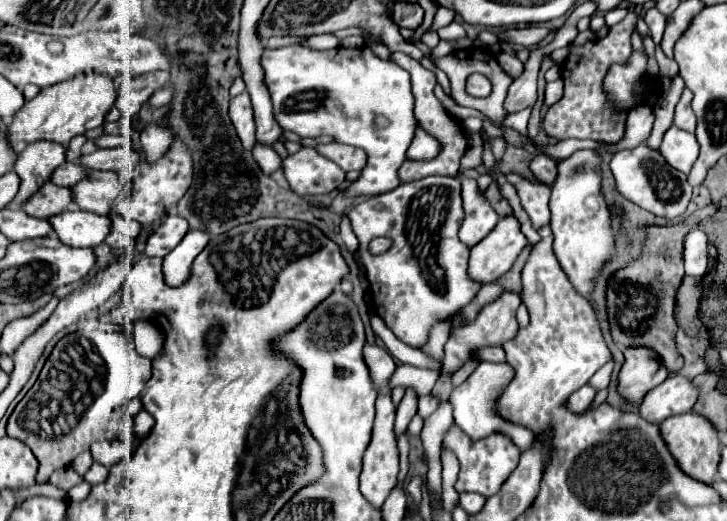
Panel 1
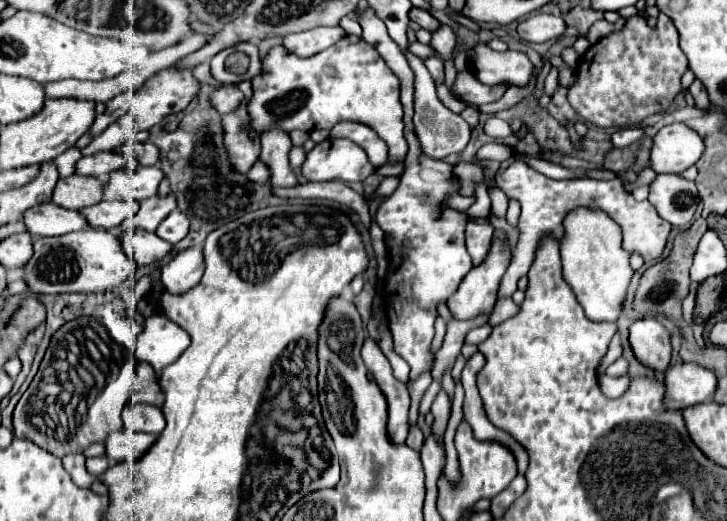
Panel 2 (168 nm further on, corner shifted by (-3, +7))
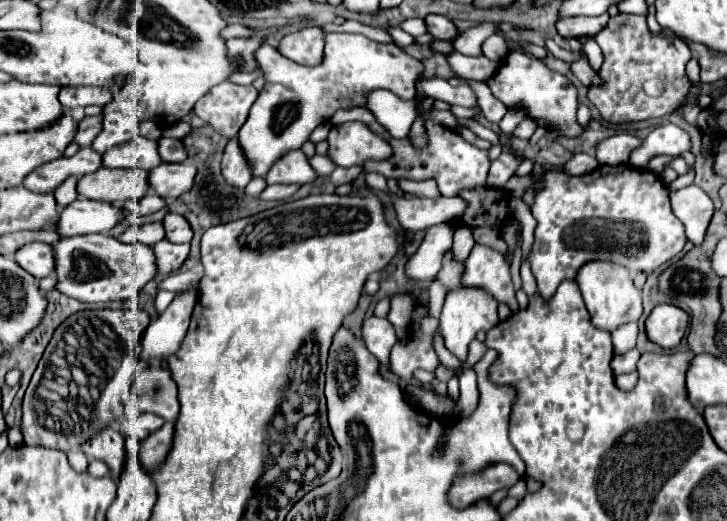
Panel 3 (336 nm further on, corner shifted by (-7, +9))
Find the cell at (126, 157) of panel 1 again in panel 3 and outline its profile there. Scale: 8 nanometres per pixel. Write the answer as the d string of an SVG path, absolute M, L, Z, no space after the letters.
M160 139L158 143L160 143L158 151L160 151L160 157L164 161L168 161L168 163L182 163L182 161L186 161L188 153L186 153L186 147L184 147L182 141L178 141L178 139Z

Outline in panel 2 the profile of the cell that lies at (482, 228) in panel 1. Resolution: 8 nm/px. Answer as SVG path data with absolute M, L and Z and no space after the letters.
M468 221L468 225L466 225L466 247L468 247L468 253L470 253L474 265L484 261L484 257L490 249L492 233L494 233L492 223Z

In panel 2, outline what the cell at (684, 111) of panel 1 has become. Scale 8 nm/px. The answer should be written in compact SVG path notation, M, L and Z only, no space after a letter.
M698 79L690 85L690 93L692 93L692 97L694 97L696 109L702 109L702 111L708 111L708 109L710 109L710 101L708 101L706 89L702 87L702 83L700 83Z

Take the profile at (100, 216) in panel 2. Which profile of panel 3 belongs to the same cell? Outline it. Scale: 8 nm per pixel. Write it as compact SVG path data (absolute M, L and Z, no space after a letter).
M146 195L142 201L130 201L124 207L128 207L128 213L140 213L140 215L150 215L166 207L166 201L158 195Z

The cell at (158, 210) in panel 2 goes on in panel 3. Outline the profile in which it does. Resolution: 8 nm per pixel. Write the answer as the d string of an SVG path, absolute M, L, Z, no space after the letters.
M146 223L140 227L130 227L118 239L124 243L140 241L144 245L154 245L164 239L164 227L162 227L162 223Z

